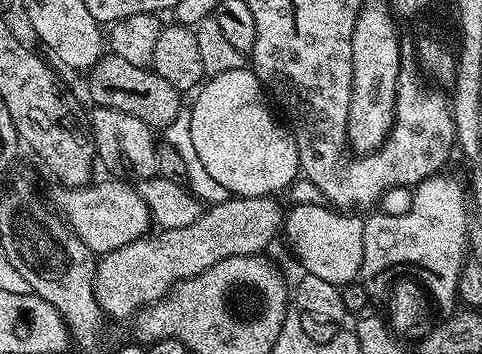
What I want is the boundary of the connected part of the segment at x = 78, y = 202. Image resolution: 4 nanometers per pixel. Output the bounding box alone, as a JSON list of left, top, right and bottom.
[51,177,153,257]

